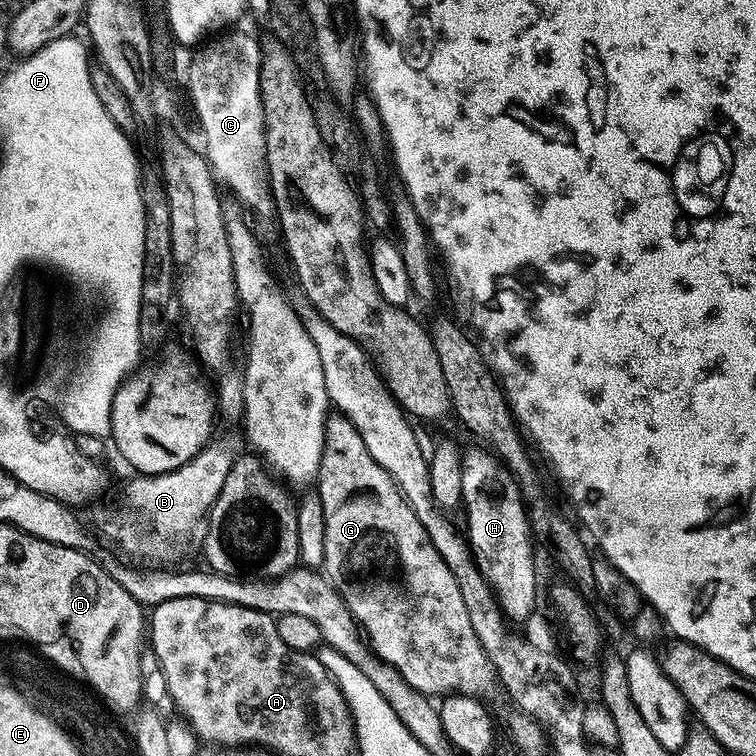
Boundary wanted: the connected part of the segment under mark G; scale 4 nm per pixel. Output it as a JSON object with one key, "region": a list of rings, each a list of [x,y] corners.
{"region":[[[339,414],[329,415],[328,421],[324,423],[324,453],[320,459],[319,484],[318,495],[322,502],[322,514],[326,522],[326,558],[322,571],[336,587],[336,593],[348,607],[353,619],[359,624],[368,647],[376,653],[377,658],[389,664],[406,683],[414,686],[414,690],[418,690],[423,696],[429,698],[437,698],[436,696],[444,698],[449,694],[485,698],[484,696],[494,695],[496,690],[498,692],[495,666],[487,657],[486,650],[483,649],[482,643],[474,632],[469,611],[466,610],[466,605],[462,602],[458,579],[451,572],[450,566],[443,560],[442,554],[438,554],[438,550],[434,548],[434,542],[426,534],[422,522],[418,522],[418,514],[414,514],[414,510],[406,502],[406,498],[400,493],[398,486],[390,478],[390,474],[386,474],[386,470],[382,470],[382,466],[378,466],[378,462],[374,462],[374,458],[370,458],[370,450],[366,450],[366,446],[362,442],[362,434],[358,434],[354,425],[346,417]]]}

